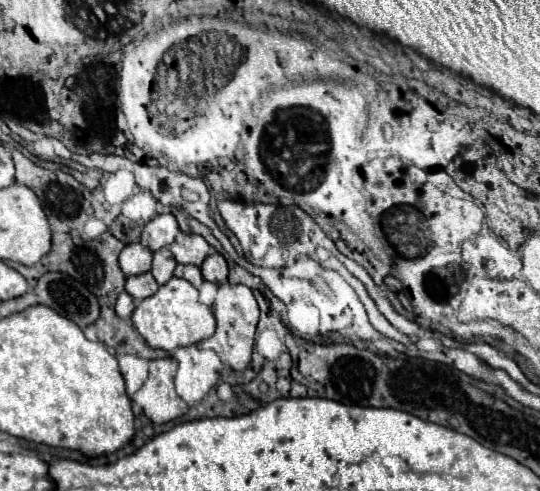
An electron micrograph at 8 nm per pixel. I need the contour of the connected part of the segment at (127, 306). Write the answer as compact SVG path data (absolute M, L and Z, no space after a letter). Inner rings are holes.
M120 292L118 294L118 300L116 300L116 314L120 316L120 318L126 318L126 316L130 316L132 312L134 312L134 308L136 308L136 302L134 302L134 298L128 294L128 292Z

